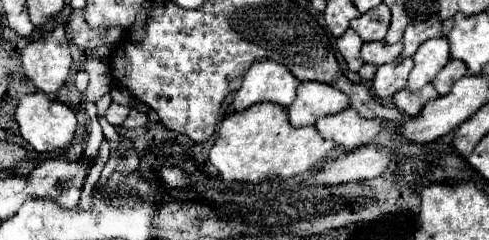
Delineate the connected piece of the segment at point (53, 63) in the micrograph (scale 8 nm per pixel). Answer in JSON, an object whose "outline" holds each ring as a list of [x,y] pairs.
{"outline":[[[57,23],[45,39],[41,37],[23,47],[21,61],[25,75],[35,83],[35,87],[57,97],[57,91],[65,83],[73,63],[65,27]]]}

